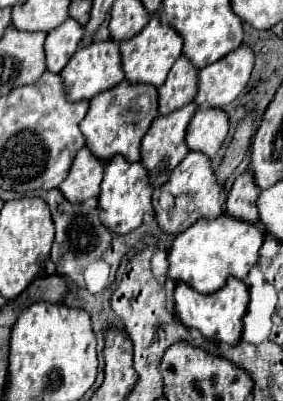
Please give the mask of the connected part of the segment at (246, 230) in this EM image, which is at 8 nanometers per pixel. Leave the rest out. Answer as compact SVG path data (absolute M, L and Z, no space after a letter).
M231 215L217 219L199 219L187 231L179 233L169 249L169 273L173 281L183 281L199 293L213 293L221 289L229 275L243 279L251 267L257 265L259 249L263 245L263 231L255 223L239 221Z

